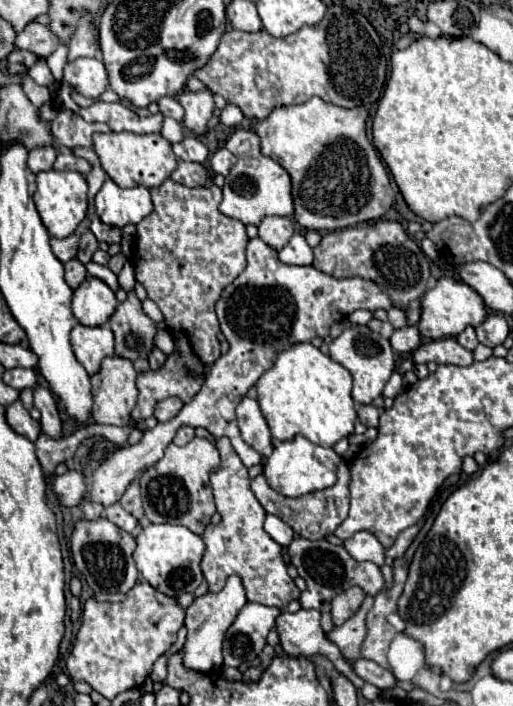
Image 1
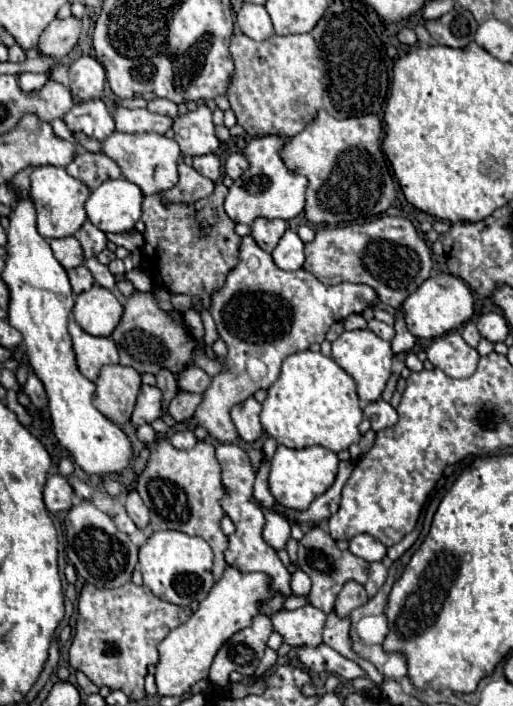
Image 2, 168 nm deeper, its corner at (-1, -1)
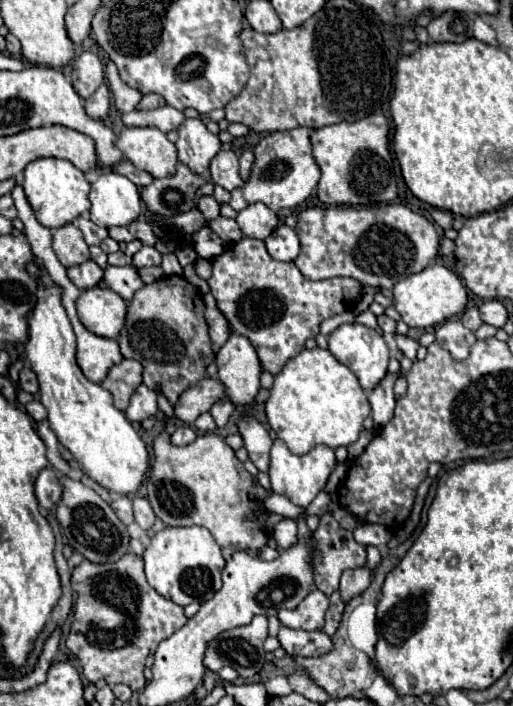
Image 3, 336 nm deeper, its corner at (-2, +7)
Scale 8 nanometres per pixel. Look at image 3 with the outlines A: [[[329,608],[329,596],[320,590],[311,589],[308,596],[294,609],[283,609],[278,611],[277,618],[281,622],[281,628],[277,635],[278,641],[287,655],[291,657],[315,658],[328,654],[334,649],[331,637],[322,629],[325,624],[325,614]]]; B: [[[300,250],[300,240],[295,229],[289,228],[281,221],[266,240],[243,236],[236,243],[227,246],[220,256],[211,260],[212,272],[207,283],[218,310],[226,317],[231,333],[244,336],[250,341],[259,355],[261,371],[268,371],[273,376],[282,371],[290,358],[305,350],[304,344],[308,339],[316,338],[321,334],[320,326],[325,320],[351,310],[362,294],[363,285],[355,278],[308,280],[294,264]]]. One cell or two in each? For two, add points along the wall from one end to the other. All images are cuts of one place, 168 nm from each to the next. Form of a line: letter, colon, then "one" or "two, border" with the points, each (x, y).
A: two, border (281, 626), (305, 630), (319, 629), (321, 631)
B: two, border (263, 241), (267, 252), (274, 259), (293, 262)

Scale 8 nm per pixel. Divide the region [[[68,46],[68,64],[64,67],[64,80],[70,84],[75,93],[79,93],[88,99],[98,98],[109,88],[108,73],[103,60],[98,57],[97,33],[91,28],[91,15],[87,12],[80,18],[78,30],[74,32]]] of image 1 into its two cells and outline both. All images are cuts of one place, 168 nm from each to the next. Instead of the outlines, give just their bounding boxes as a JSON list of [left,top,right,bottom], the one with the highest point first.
[[68,12,98,63],[63,57,109,100]]

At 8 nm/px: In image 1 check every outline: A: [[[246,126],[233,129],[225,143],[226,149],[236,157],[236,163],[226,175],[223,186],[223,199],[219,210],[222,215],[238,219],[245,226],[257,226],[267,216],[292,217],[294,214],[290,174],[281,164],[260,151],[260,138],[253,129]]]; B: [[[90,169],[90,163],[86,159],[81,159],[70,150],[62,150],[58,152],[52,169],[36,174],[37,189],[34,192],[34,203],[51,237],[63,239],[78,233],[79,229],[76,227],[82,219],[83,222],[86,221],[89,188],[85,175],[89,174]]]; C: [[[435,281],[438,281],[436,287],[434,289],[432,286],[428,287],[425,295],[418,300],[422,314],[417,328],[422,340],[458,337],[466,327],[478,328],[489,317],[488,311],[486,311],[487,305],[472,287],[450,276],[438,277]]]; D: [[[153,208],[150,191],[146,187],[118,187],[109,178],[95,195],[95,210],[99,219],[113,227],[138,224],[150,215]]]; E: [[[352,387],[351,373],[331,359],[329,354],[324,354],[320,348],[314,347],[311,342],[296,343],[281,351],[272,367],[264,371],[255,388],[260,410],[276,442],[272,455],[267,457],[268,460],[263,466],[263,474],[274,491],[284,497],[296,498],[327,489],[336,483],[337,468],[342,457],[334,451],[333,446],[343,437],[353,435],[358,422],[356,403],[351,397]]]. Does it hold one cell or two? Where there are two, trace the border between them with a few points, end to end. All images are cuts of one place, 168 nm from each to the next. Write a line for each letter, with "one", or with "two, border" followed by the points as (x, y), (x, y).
A: one
B: two, border (52, 168), (55, 170), (75, 170), (84, 175)
C: one
D: one
E: two, border (276, 442), (291, 439), (296, 434), (301, 434), (317, 444), (332, 447)

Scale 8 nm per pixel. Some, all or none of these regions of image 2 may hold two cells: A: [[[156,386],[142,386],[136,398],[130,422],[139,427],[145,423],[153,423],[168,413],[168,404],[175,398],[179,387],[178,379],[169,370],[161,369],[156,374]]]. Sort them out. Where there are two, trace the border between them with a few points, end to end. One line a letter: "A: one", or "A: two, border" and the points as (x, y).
A: two, border (156, 386), (161, 392), (162, 413)

